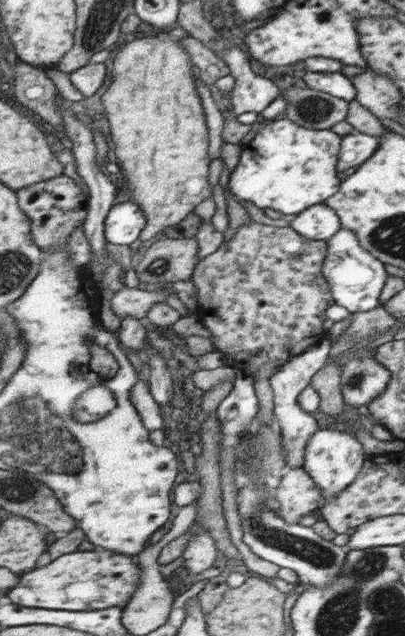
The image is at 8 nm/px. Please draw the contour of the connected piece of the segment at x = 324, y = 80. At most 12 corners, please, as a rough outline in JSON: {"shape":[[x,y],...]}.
{"shape":[[310,72],[307,86],[350,102],[356,89],[338,72]]}

